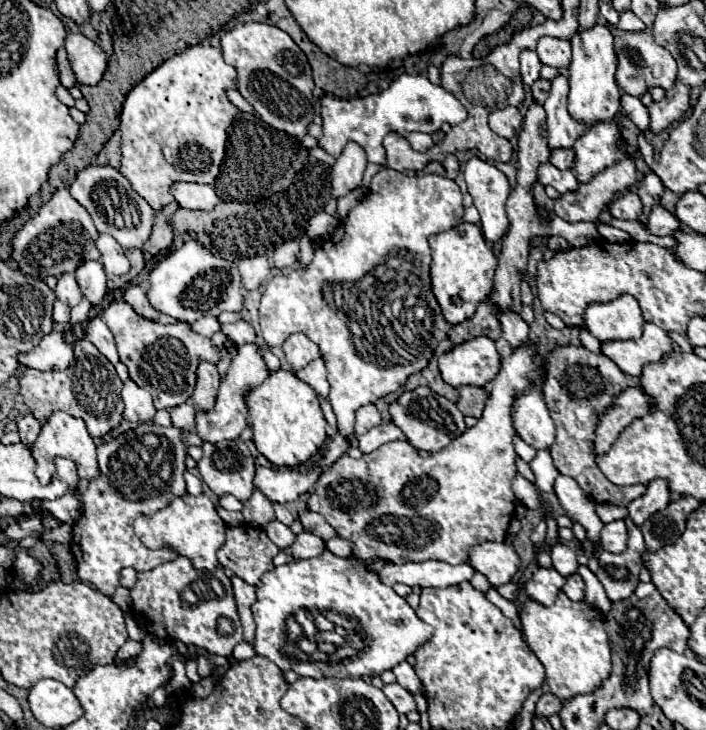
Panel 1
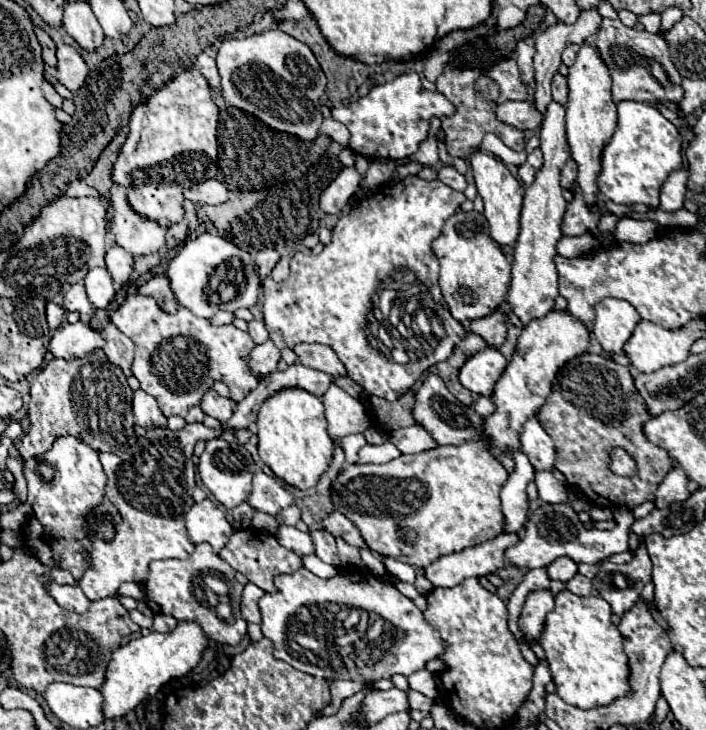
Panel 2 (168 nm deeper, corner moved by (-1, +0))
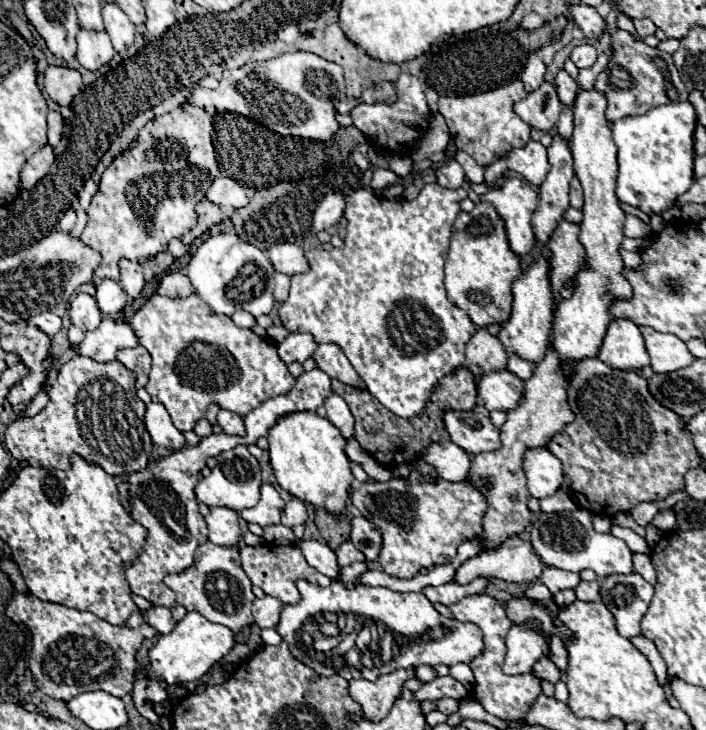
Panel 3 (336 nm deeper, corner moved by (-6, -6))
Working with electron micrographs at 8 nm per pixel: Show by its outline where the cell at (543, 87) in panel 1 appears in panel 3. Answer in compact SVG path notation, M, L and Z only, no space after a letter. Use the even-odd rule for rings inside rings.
M560 70L556 74L556 90L562 104L574 104L576 94L578 94L578 84L572 76L568 76L566 70Z

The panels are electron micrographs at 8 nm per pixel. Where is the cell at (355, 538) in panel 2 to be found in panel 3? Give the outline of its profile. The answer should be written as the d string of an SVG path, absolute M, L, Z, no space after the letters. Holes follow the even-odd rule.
M364 516L352 518L350 540L360 552L364 552L368 560L378 560L382 548L382 532L370 520L366 520Z

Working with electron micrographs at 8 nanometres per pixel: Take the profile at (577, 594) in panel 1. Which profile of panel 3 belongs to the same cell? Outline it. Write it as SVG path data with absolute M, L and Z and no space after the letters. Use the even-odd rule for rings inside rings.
M580 582L576 588L576 596L584 602L596 602L600 600L600 588L598 582Z

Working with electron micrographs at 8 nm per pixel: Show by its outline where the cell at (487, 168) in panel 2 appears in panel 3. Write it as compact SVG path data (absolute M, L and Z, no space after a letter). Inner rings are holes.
M506 178L502 182L502 188L490 190L482 199L481 196L481 201L492 202L496 212L504 218L512 252L516 252L518 256L530 254L536 246L532 214L538 206L538 192L520 178Z

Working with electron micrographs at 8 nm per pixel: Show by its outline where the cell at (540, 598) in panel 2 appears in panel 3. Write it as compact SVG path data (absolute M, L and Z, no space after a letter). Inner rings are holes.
M536 622L524 626L512 626L506 636L506 662L502 664L502 672L516 676L530 672L534 662L548 654L546 638L536 630Z

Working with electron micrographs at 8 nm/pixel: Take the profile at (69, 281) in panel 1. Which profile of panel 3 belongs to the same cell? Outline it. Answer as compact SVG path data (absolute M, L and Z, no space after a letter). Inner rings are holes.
M78 294L76 298L72 298L70 318L72 318L72 324L82 328L84 332L98 328L100 320L102 320L96 300L92 296L88 296L88 294Z

